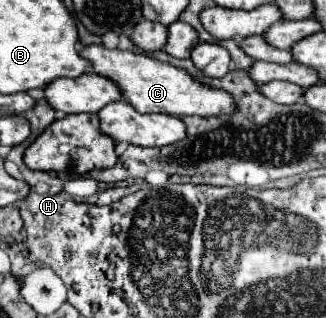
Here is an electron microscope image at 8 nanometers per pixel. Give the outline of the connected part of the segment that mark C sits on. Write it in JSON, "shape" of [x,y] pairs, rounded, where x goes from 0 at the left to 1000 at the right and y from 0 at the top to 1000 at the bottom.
{"shape":[[[279,138],[248,157],[248,176],[267,182],[285,208],[285,220],[310,239],[340,245],[365,264],[377,283],[390,321],[433,358],[525,358],[525,365],[678,365],[678,358],[715,358],[727,346],[721,308],[672,283],[660,270],[635,270],[610,252],[598,252],[574,220],[537,214],[512,195],[475,189],[445,170],[414,170],[390,157],[334,157],[322,145]]]}

